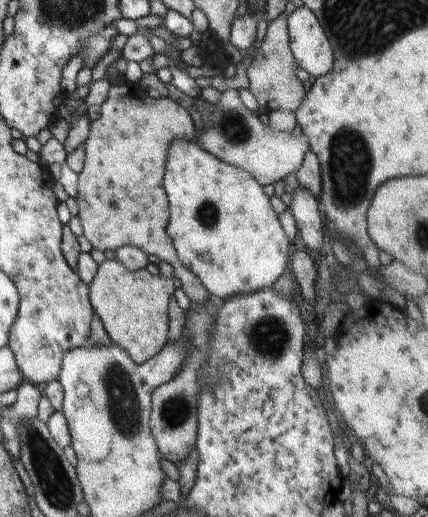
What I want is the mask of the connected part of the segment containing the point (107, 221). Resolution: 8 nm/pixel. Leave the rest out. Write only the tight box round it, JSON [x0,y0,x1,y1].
[78,85,210,304]

